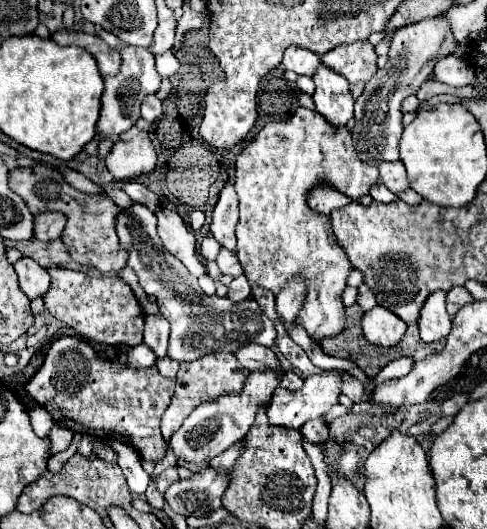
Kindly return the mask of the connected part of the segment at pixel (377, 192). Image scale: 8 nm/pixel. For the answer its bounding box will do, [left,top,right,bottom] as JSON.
[368,185,398,203]

